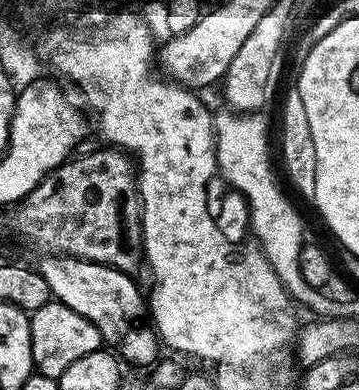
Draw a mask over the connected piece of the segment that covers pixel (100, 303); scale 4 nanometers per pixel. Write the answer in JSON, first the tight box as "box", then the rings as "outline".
{"box":[36,255,160,365],"outline":[[[61,255],[42,257],[42,260],[36,263],[36,269],[44,277],[44,281],[48,281],[48,289],[57,302],[68,305],[68,309],[76,309],[76,313],[80,313],[80,317],[88,317],[88,321],[92,321],[92,325],[96,325],[96,329],[102,335],[103,344],[107,348],[114,349],[114,346],[118,343],[117,354],[125,362],[127,359],[130,363],[147,363],[147,365],[150,365],[159,358],[160,340],[157,331],[154,330],[153,326],[141,327],[140,324],[134,323],[137,319],[143,318],[145,320],[147,318],[148,307],[144,302],[143,292],[142,295],[138,292],[137,285],[130,280],[133,278],[127,272],[118,271],[114,267],[109,267],[103,263],[93,263],[87,259],[76,259]]]}

